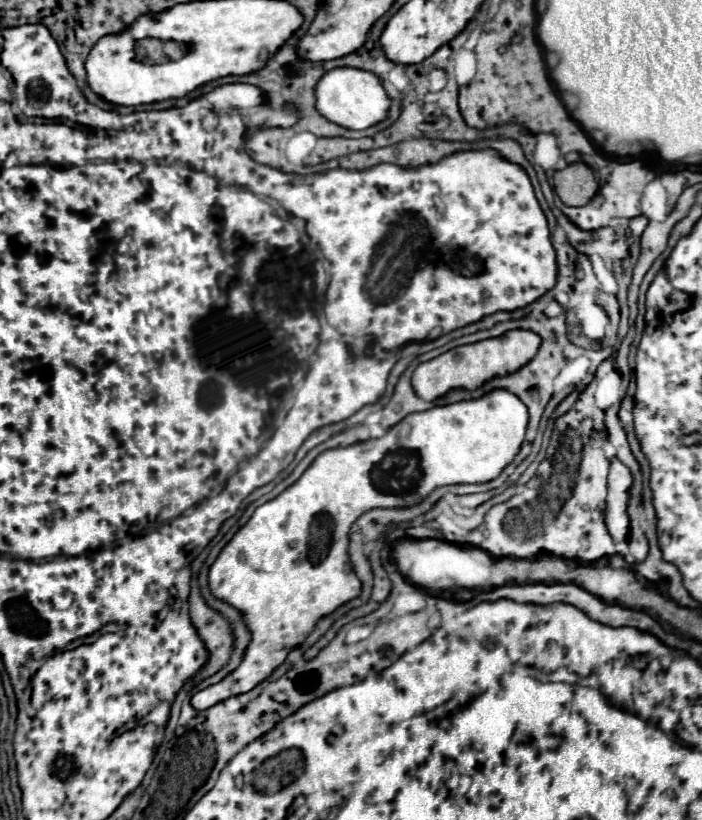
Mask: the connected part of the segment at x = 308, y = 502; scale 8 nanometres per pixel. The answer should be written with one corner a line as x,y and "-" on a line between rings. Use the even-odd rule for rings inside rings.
496,389
480,399
412,413
380,439
320,453
290,489
254,511
250,521
232,537
232,541
222,549
210,567
208,585
212,595
240,611
246,629
252,633
252,639
244,651
242,663
220,683
198,691
190,699
192,707
204,711
232,695
254,689
286,659
290,649
306,639
320,617
330,615
334,609
360,595
360,581
348,559
348,529
362,513
374,507
418,505
418,501
442,485
492,481
516,457
526,435
526,425
526,405
522,405
522,401
510,391

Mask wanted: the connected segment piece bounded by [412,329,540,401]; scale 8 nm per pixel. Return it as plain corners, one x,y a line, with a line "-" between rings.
522,329
508,331
502,337
478,341
472,345
462,345
462,347
442,353
440,357
432,361
420,363
412,375
412,387
416,395
422,397
424,401
434,401
446,395
450,389
474,391
482,387
484,383
492,381
494,377
506,377
522,369
536,355
538,347
540,347
540,337
532,331
522,331

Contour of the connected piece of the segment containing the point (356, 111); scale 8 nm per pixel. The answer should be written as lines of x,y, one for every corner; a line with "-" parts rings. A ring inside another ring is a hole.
336,67
324,73
314,87
314,95
316,95
318,113
326,117
328,121
342,125
346,129
372,127
380,123
388,115
388,109
390,109
390,99
384,87
380,85
378,77
374,77
374,73
370,71
354,69
354,67

